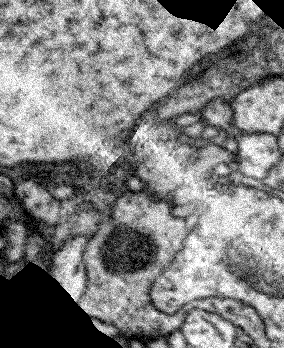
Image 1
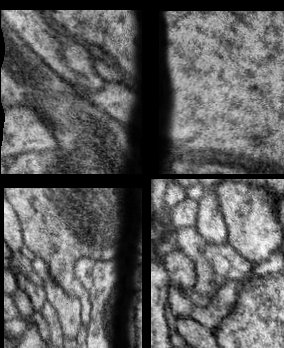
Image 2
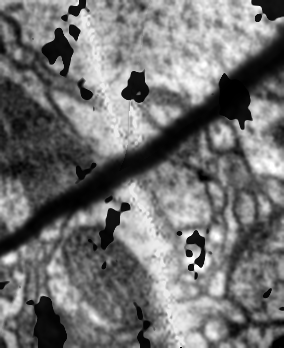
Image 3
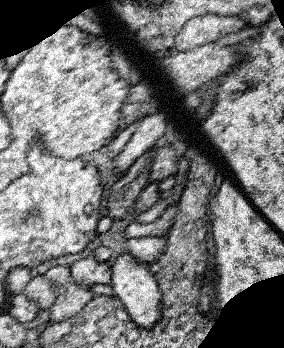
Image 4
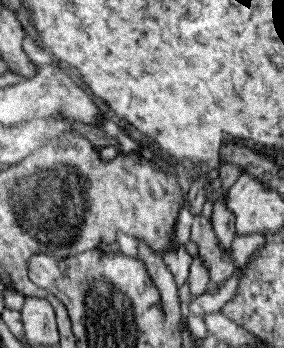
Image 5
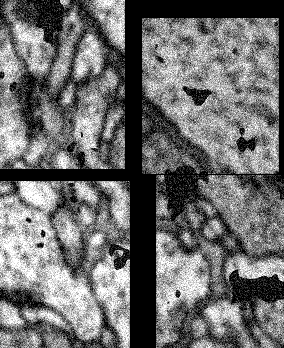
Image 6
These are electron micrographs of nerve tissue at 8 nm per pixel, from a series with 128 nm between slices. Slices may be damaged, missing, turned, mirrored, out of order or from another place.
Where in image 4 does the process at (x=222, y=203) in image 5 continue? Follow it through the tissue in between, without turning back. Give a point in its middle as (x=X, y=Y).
(x=91, y=271)

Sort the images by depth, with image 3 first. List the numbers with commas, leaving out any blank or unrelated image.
3, 2, 5, 1, 4, 6

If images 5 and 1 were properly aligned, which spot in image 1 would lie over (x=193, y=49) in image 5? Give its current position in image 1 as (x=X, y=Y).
(x=42, y=46)

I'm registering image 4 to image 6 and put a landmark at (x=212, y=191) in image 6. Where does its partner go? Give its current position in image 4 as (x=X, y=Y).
(x=179, y=201)

